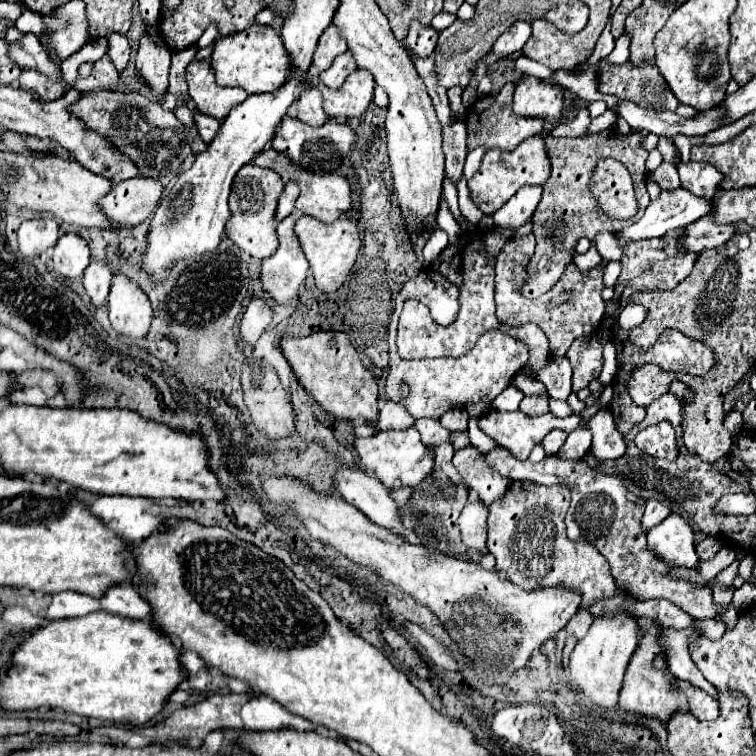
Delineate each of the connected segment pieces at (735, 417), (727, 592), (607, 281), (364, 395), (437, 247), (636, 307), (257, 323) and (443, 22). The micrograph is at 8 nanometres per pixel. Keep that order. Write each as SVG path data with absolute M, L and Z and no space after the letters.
M737 410L729 412L729 414L725 416L725 420L723 420L723 426L725 426L733 436L735 436L735 434L739 434L739 432L741 432L741 428L743 428L741 412L737 412Z
M715 580L713 582L709 582L709 586L711 586L711 590L715 592L715 602L717 602L717 606L723 606L723 610L731 604L731 596L733 596L733 586L731 588L723 588L723 586L719 586L719 584L715 584Z
M609 262L605 272L603 272L603 284L607 288L613 288L617 284L617 278L619 278L619 272L621 272L621 266L619 262Z
M315 332L307 338L283 338L281 352L293 372L297 374L299 384L315 398L315 402L331 416L355 422L363 420L365 424L377 424L377 376L365 368L361 362L359 350L353 346L351 338L345 332Z
M437 228L437 230L431 234L431 238L427 240L427 244L425 244L423 252L421 252L421 256L423 256L423 264L425 264L425 266L431 266L431 262L439 256L439 252L443 250L443 246L447 246L447 244L449 244L447 234L445 234L443 230Z
M631 304L621 310L617 324L619 324L619 330L631 330L639 326L643 320L645 320L645 308L641 304Z
M251 300L243 318L241 318L241 340L245 346L253 348L261 332L271 324L271 308L265 300Z
M441 11L433 18L431 25L438 32L440 32L445 28L449 27L450 25L452 25L456 18L457 16L455 14L449 14L445 11Z

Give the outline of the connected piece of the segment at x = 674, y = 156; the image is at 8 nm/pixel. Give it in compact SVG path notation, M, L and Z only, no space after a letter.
M659 138L659 146L657 146L657 150L661 152L663 160L667 160L667 162L671 162L671 164L677 164L677 162L681 160L679 154L677 154L675 144L671 142L671 138Z

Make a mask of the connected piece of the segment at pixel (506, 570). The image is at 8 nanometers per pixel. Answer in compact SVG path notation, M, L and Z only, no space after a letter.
M529 480L511 482L505 498L489 508L487 550L497 560L497 570L525 590L539 586L565 586L581 592L581 608L615 594L615 580L607 560L587 542L571 542L565 534L565 512L569 508L567 486L543 486Z

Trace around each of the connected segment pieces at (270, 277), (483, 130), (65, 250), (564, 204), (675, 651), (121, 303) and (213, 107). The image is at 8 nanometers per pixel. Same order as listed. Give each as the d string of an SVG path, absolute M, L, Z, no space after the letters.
M295 210L283 222L279 222L279 226L277 226L279 248L273 256L265 258L263 266L261 266L261 286L277 304L287 304L291 300L299 300L299 292L301 292L301 288L305 284L305 278L307 278L309 264L307 264L307 258L305 258L295 234L293 234L293 224L297 222L299 216L301 216L299 210Z
M505 84L497 96L483 96L475 100L467 110L467 150L475 150L483 146L485 150L499 148L499 150L515 150L523 140L537 136L543 130L543 120L539 118L519 118L511 112L511 98L513 98L513 84Z
M63 234L53 250L55 272L67 280L81 280L85 268L91 264L89 248L77 234Z
M615 126L611 130L603 130L599 134L589 134L583 138L553 138L547 136L545 138L545 146L547 146L547 154L551 160L551 176L549 180L543 184L543 196L541 202L531 218L533 222L533 232L537 238L537 250L531 258L531 272L537 274L539 278L529 278L527 284L523 286L523 296L527 298L539 298L543 296L563 274L565 266L573 262L573 252L577 248L577 242L581 238L589 238L591 244L595 242L597 232L609 230L611 220L599 210L595 198L587 192L587 184L589 184L589 176L591 170L595 168L595 162L603 156L611 156L615 160L619 160L633 178L635 184L635 196L639 202L639 214L634 216L634 222L637 222L643 216L643 210L649 206L649 194L645 188L647 182L647 168L645 168L645 160L647 160L647 152L641 148L641 134L629 134L623 136Z
M661 628L659 630L659 644L665 648L665 656L669 660L669 668L677 678L691 682L693 686L697 686L703 692L707 692L713 700L717 700L719 698L719 690L701 676L699 668L693 664L691 652L689 652L691 642L695 638L699 638L699 634L703 634L699 628L683 628L683 630Z
M115 276L107 296L107 308L115 332L133 340L147 338L151 326L151 304L137 284L125 276Z
M193 60L187 66L187 84L189 96L195 102L197 110L217 120L223 120L231 112L231 108L235 108L239 102L243 102L243 98L249 96L243 88L217 86L213 68L207 60Z

